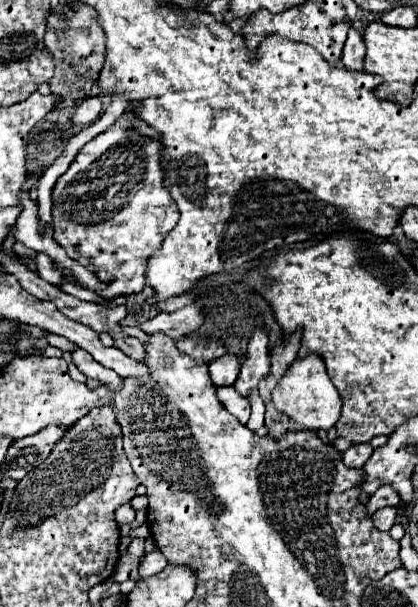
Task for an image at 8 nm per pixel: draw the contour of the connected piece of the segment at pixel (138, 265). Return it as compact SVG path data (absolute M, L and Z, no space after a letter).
M128 106L126 112L122 114L120 120L116 120L106 132L98 134L96 138L92 138L86 146L80 148L80 152L76 154L74 162L70 164L70 168L56 180L54 188L52 188L52 212L54 212L54 240L58 240L62 247L65 249L68 256L74 260L77 260L80 264L94 272L101 282L106 284L104 290L96 292L98 296L106 298L106 300L112 300L112 298L118 298L118 296L130 296L130 294L138 294L146 288L146 268L148 268L148 258L162 246L164 238L168 236L168 232L176 226L178 218L180 218L180 212L170 196L170 192L164 188L164 170L162 170L162 162L160 162L160 152L162 152L162 144L158 140L152 140L148 136L142 136L140 132L134 130L134 120L136 120L136 114L134 110Z

